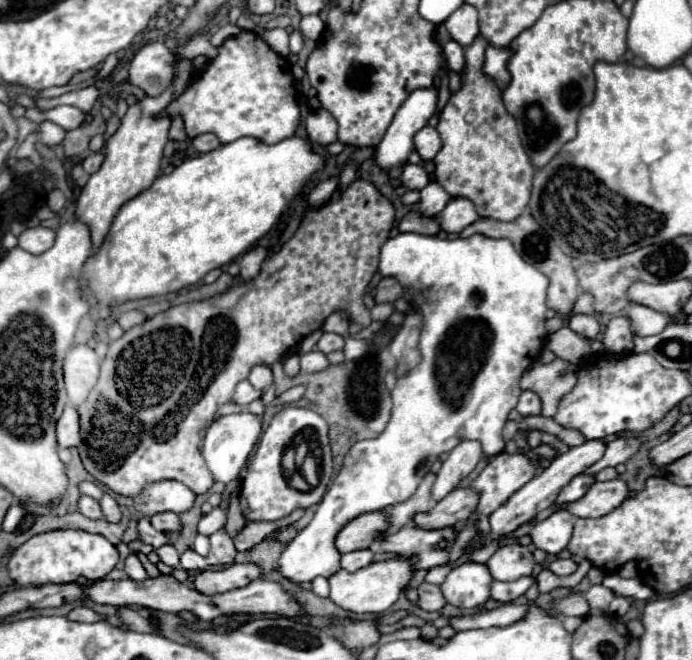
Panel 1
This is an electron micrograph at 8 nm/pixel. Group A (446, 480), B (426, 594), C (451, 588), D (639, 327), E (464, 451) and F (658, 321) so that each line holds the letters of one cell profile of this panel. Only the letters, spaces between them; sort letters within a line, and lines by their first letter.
A E
B
C
D F

